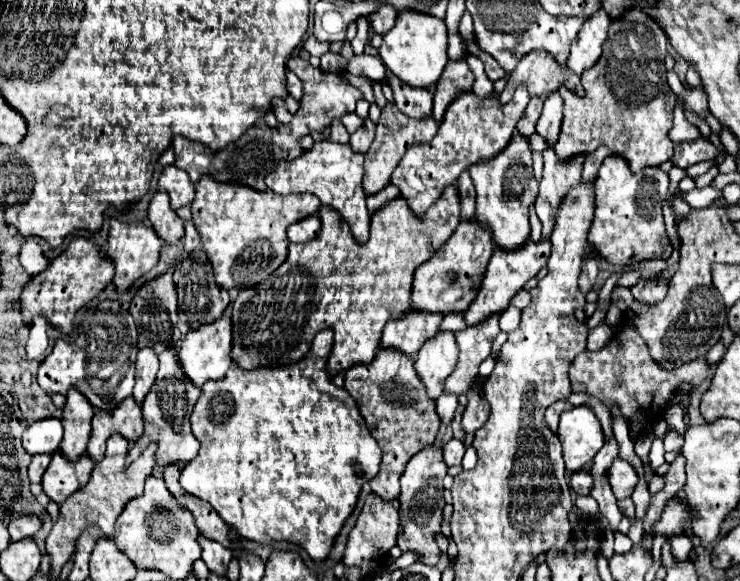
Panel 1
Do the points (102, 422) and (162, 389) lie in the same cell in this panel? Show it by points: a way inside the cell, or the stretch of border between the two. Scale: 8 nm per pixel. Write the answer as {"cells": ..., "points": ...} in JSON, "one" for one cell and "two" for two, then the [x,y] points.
{"cells":"two","points":[[130,444],[137,442],[137,440],[141,439],[144,434],[142,407]]}

